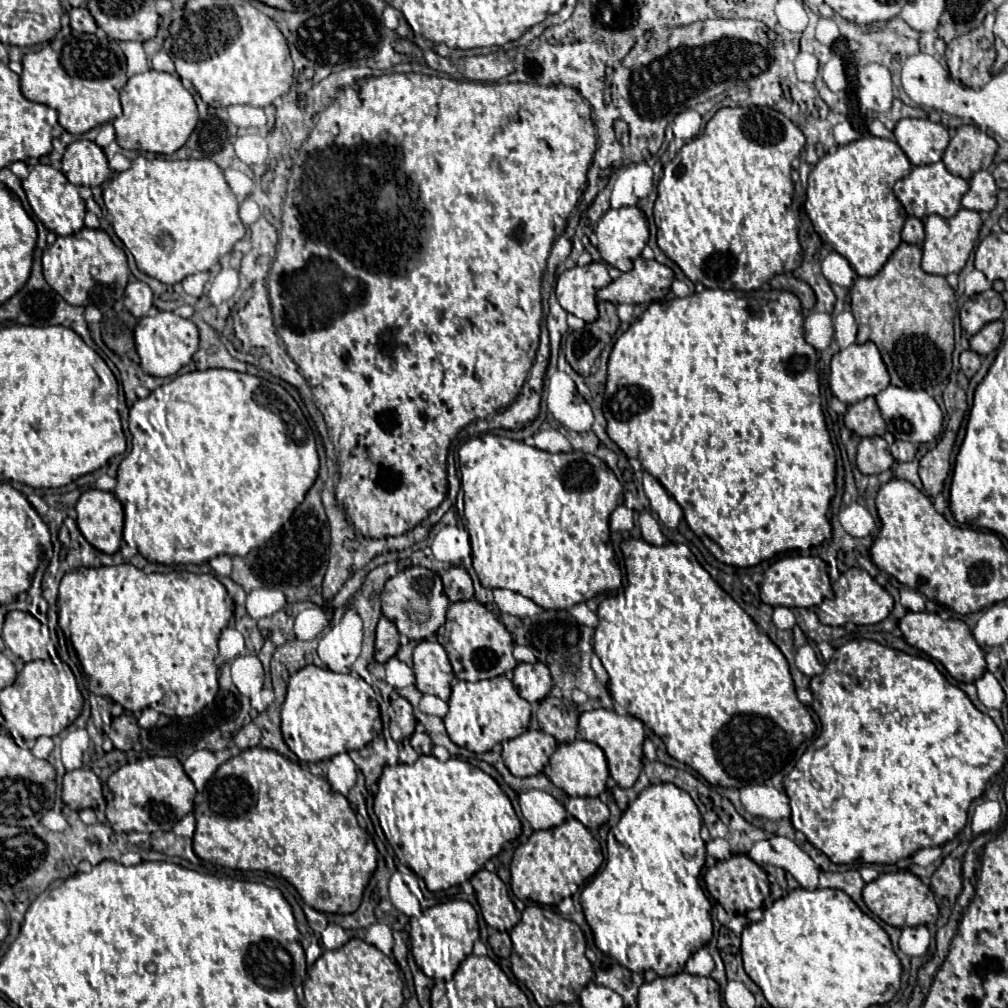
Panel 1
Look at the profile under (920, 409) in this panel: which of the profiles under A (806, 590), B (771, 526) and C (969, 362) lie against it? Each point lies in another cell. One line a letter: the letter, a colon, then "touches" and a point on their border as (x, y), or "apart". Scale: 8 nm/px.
A: apart
B: apart
C: apart

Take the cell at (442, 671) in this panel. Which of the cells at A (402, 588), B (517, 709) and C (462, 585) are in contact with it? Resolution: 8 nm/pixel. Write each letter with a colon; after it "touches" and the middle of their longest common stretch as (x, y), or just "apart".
A: touches (426, 639)
B: touches (450, 689)
C: apart

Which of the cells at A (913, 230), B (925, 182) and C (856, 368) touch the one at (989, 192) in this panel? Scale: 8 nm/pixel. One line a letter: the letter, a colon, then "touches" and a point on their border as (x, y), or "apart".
A: apart
B: touches (964, 193)
C: apart

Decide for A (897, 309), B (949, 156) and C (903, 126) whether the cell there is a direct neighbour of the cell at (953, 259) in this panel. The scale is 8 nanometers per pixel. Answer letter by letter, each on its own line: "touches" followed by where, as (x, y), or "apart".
A: touches (923, 269)
B: apart
C: apart

